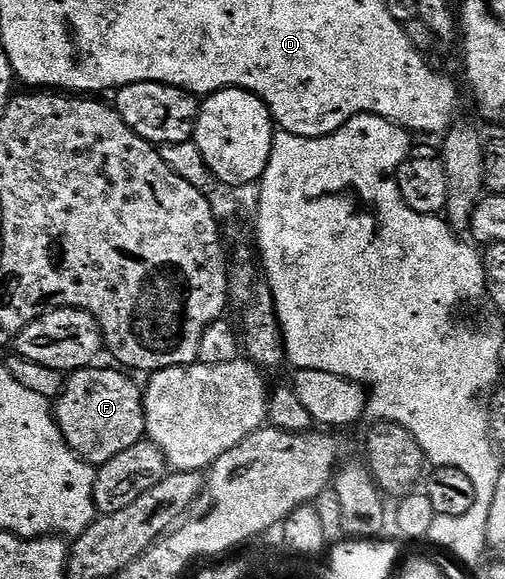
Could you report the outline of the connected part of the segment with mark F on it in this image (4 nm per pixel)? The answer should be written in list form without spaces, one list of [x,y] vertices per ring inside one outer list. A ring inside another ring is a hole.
[[[96,368],[75,370],[65,380],[60,396],[54,401],[54,424],[62,441],[64,437],[63,444],[88,467],[104,465],[114,459],[114,455],[122,455],[122,451],[134,447],[145,436],[141,386],[136,386],[128,378],[131,376],[119,368]]]

